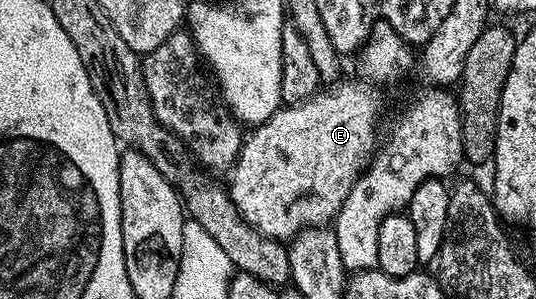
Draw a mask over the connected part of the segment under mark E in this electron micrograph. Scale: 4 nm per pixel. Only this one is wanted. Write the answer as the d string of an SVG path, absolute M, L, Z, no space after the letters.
M355 79L356 81L343 80L336 84L321 89L310 100L303 101L302 104L291 106L283 106L270 117L269 120L263 122L262 125L255 126L252 135L245 138L240 148L240 154L236 158L230 176L232 179L228 182L228 190L232 201L235 203L236 210L240 213L248 225L254 226L262 234L266 234L270 238L279 241L288 241L295 237L303 229L317 228L329 224L334 218L338 210L341 209L342 203L345 202L346 195L350 193L350 188L354 185L360 174L364 171L367 161L375 154L378 137L376 141L376 131L378 129L378 119L380 117L380 109L382 107L381 93L377 88L363 79Z

